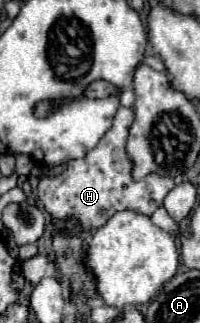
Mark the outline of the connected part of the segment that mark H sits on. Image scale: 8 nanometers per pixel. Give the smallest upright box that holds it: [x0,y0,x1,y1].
[37,108,173,230]

